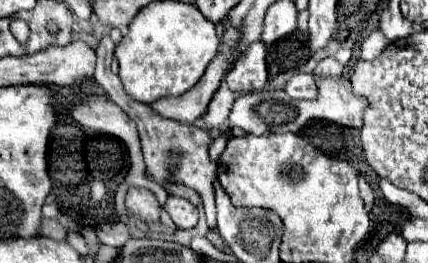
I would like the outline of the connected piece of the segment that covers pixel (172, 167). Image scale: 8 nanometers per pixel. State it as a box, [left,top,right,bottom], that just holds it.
[95,36,217,228]

